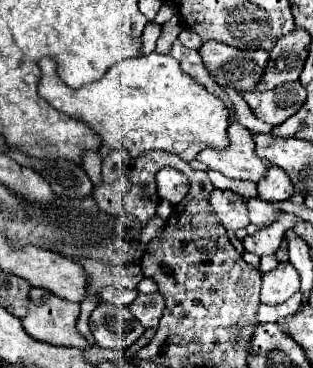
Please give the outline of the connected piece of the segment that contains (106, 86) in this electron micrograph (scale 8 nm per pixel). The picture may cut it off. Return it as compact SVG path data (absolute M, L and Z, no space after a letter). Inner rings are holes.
M150 53L150 55L140 55L140 57L120 61L120 63L112 65L100 81L88 83L80 89L70 89L58 77L56 61L52 57L42 57L38 61L38 65L42 69L40 95L58 111L62 111L74 119L82 119L92 131L96 131L102 137L100 151L104 155L110 153L112 149L126 149L130 153L130 157L140 157L146 151L160 149L160 151L174 153L174 155L182 157L184 161L192 161L206 147L224 149L228 145L228 135L226 135L226 127L228 127L228 119L230 119L228 109L224 107L224 103L218 97L208 93L200 83L196 83L190 75L186 75L172 55Z

